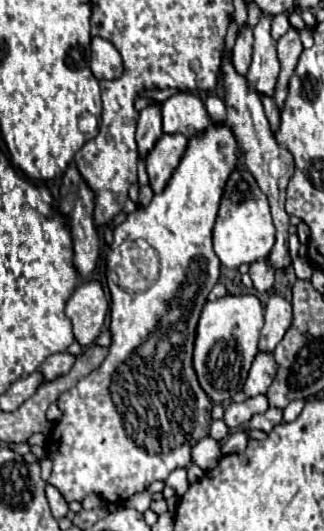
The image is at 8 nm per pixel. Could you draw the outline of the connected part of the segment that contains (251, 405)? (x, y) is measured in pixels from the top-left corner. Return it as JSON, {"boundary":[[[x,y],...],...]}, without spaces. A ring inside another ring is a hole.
{"boundary":[[[258,395],[258,397],[252,397],[252,399],[246,399],[242,403],[230,403],[226,413],[224,413],[224,423],[230,427],[230,429],[236,429],[244,423],[250,421],[252,415],[256,413],[262,413],[268,409],[268,399],[266,395]]]}

